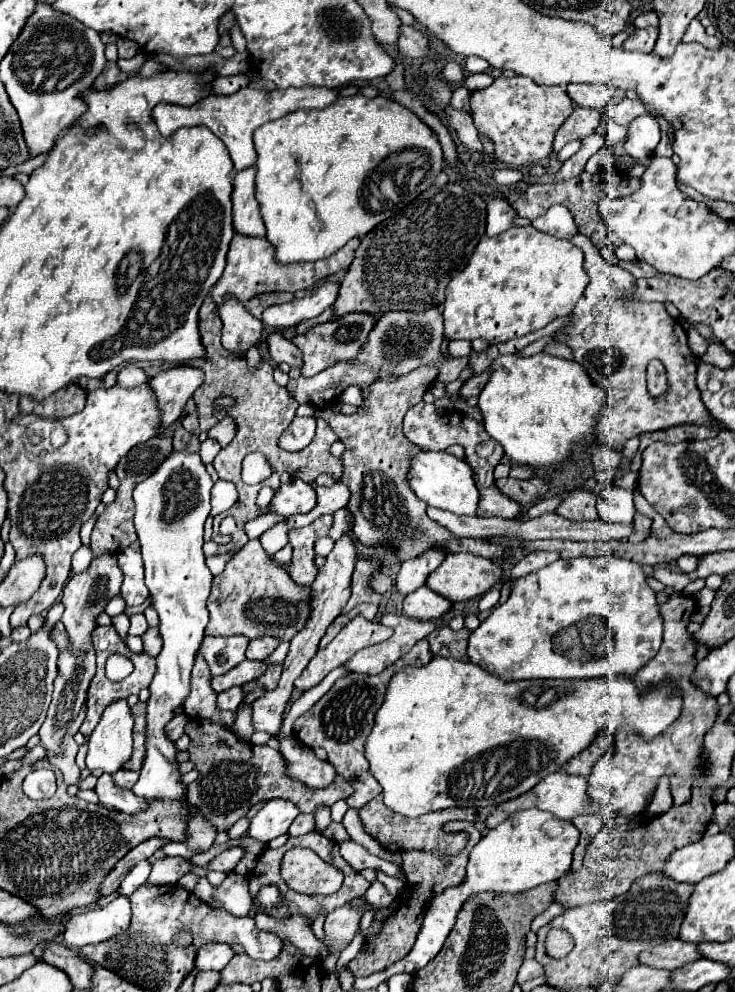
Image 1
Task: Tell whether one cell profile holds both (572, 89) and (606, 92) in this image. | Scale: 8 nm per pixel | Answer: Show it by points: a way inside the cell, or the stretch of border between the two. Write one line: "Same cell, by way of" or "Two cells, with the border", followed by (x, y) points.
Same cell, by way of (589, 91)

